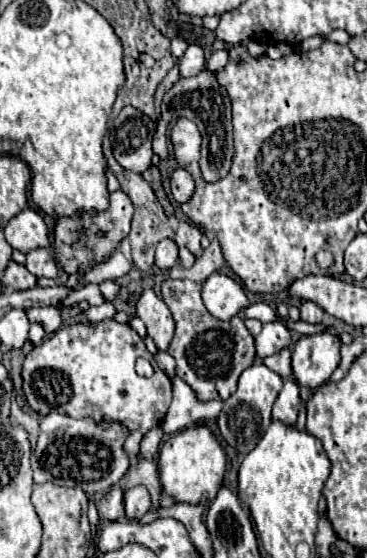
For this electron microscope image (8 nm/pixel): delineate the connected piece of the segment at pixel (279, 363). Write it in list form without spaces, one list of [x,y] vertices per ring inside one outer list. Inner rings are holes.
[[[287,347],[281,349],[279,353],[267,357],[267,359],[261,359],[261,363],[267,365],[271,371],[275,371],[281,377],[291,377],[293,375],[293,371],[291,371],[291,351]]]

